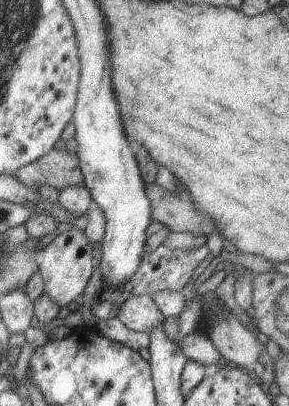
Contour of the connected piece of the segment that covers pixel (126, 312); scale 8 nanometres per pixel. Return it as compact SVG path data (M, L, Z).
M151 295L130 297L120 305L118 318L132 331L150 333L158 325L162 325L164 315L156 307Z

